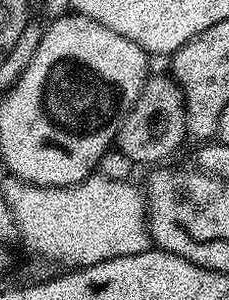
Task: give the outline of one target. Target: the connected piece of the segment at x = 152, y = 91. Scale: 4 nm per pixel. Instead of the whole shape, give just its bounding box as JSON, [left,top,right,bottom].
[114,75,188,166]

